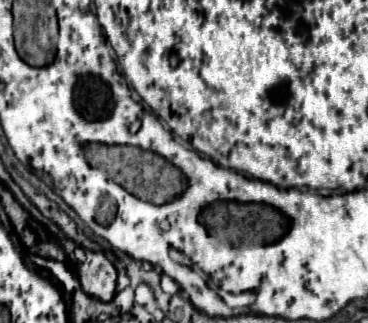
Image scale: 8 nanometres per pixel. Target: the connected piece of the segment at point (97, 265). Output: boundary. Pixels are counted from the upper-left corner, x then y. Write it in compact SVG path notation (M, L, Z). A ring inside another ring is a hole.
M86 252L86 260L78 264L78 280L86 294L110 302L116 294L116 268L102 252Z

